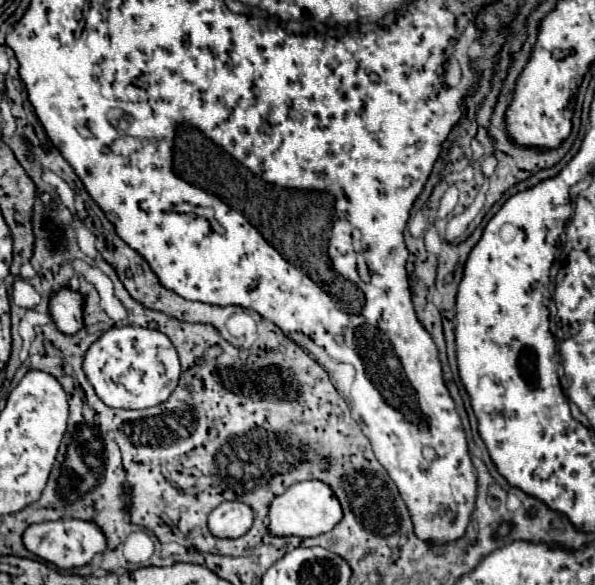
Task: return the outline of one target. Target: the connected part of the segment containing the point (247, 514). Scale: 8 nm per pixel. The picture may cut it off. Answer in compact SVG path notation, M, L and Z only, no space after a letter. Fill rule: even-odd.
M222 502L208 514L208 530L216 538L240 538L252 526L254 512L242 502Z

